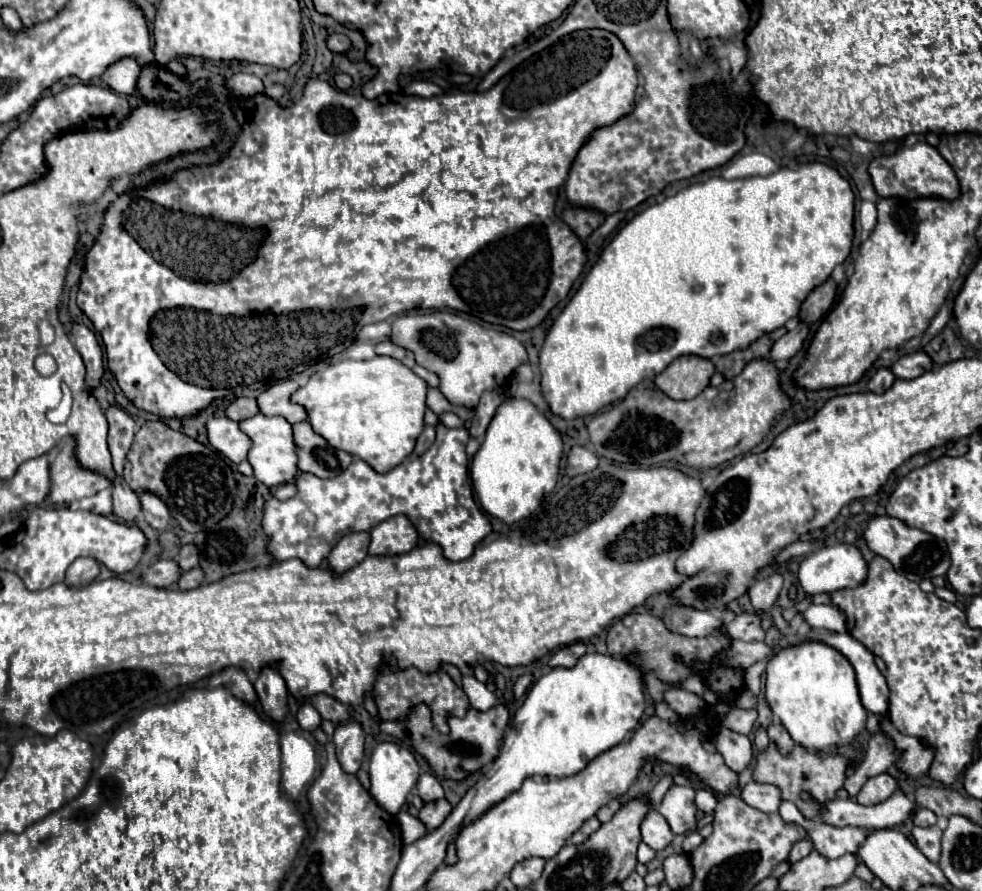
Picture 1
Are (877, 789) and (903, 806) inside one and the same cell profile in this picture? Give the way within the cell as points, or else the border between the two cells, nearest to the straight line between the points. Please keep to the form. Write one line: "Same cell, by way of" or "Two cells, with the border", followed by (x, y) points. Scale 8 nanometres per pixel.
Two cells, with the border (855, 799), (863, 805), (879, 804), (899, 790)

